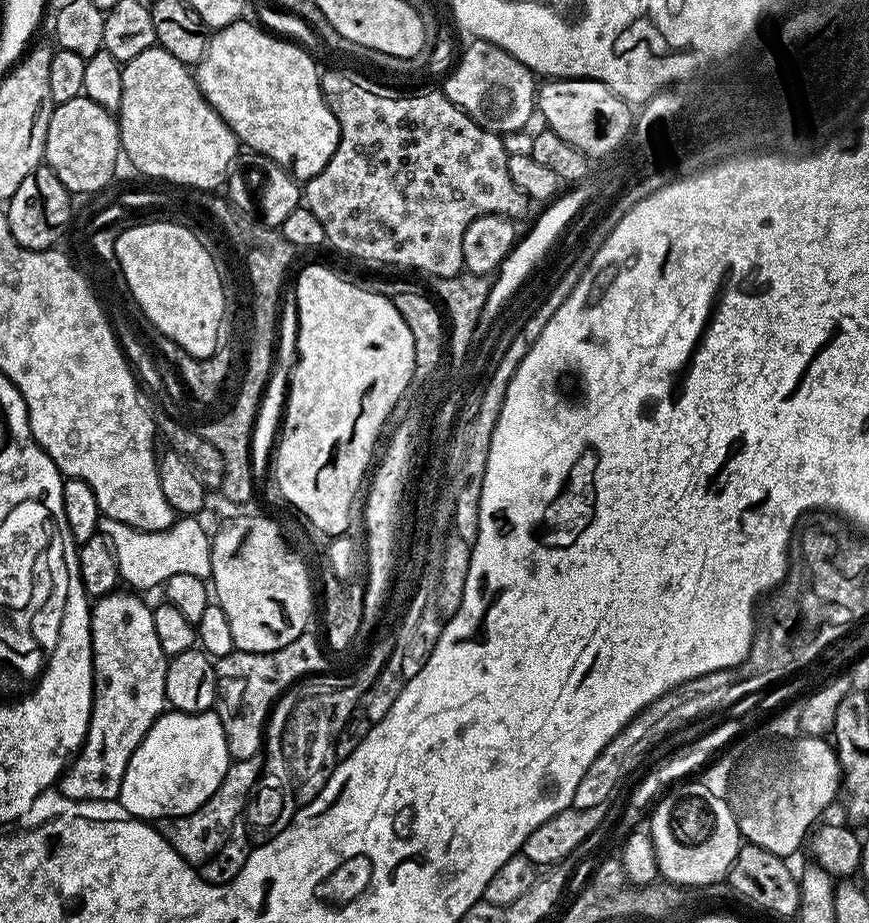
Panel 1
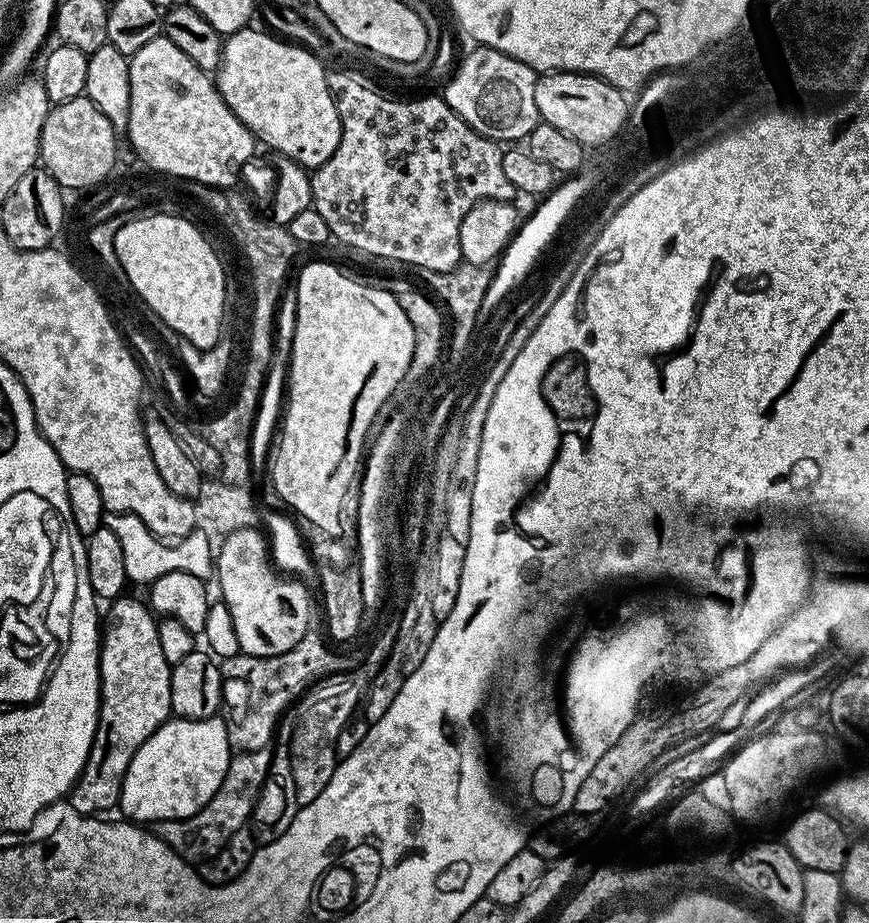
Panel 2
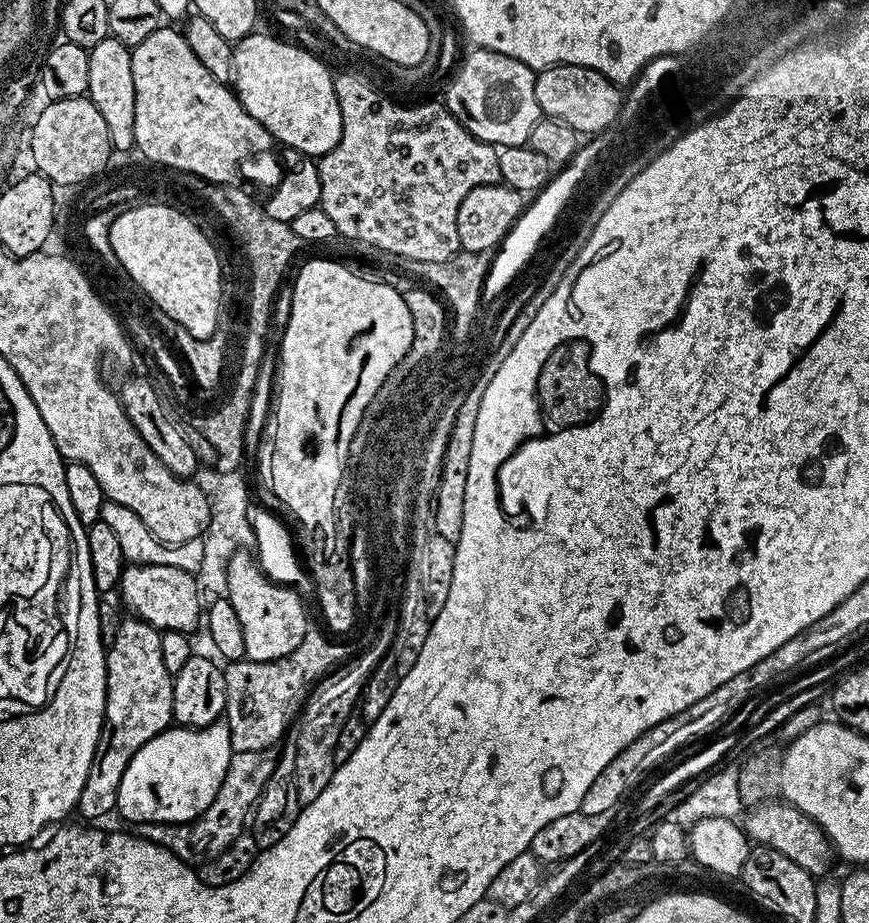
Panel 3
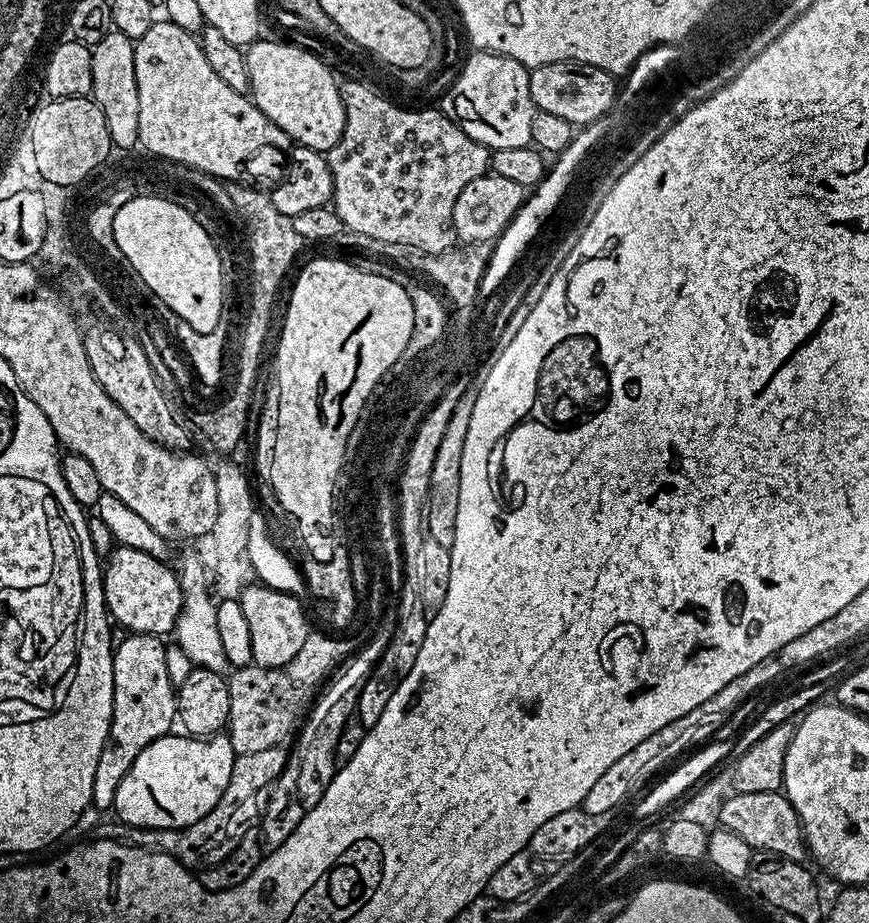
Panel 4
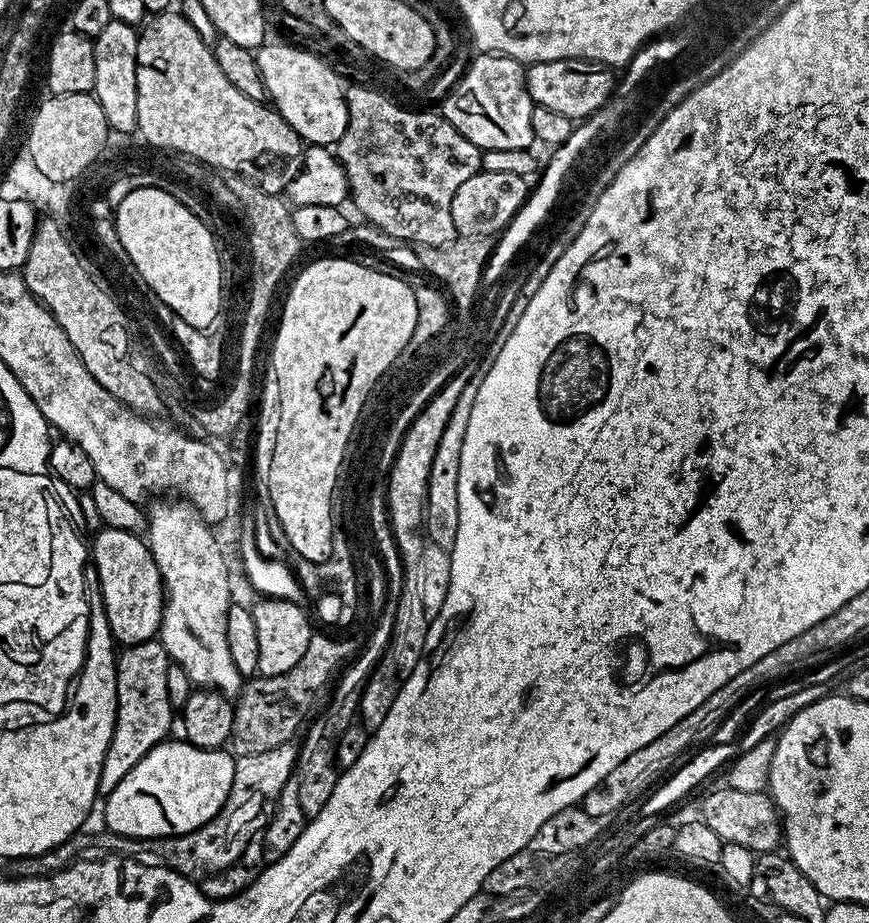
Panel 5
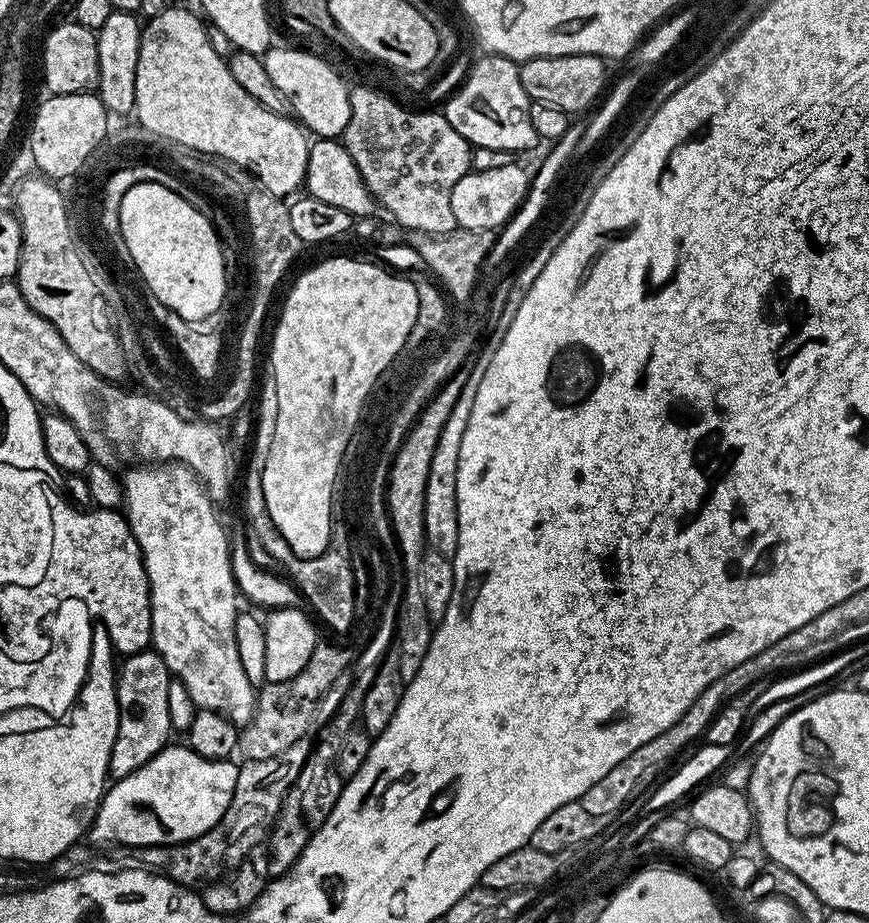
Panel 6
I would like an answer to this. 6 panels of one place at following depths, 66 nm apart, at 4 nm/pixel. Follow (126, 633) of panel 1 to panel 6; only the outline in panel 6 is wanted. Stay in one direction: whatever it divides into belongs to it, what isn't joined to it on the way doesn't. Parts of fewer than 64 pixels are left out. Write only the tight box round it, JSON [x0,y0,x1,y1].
[108,650,174,781]

